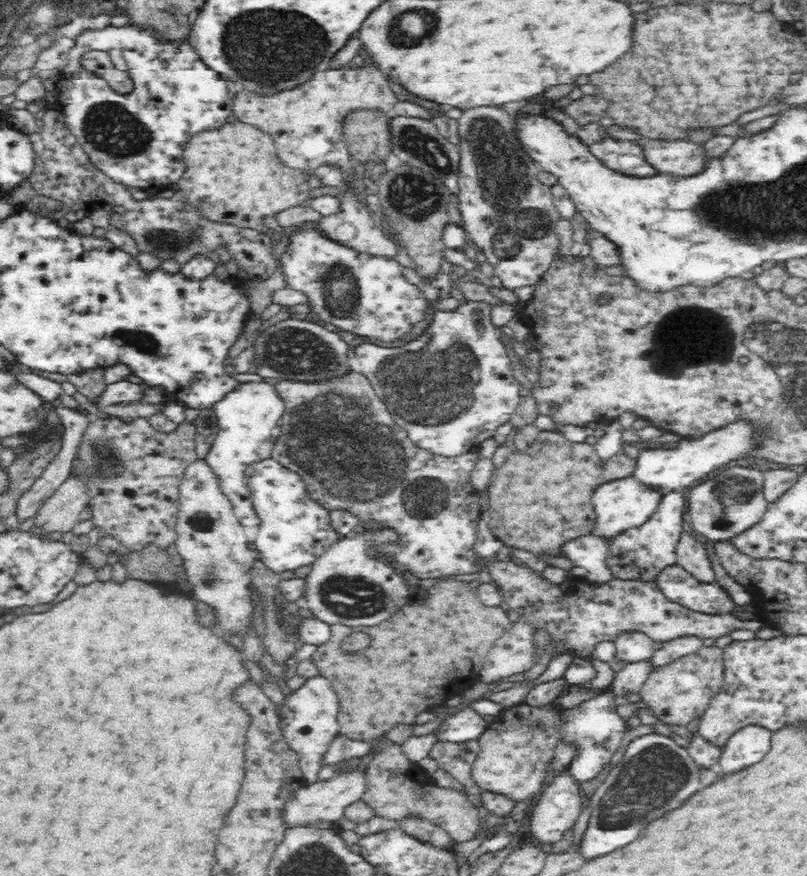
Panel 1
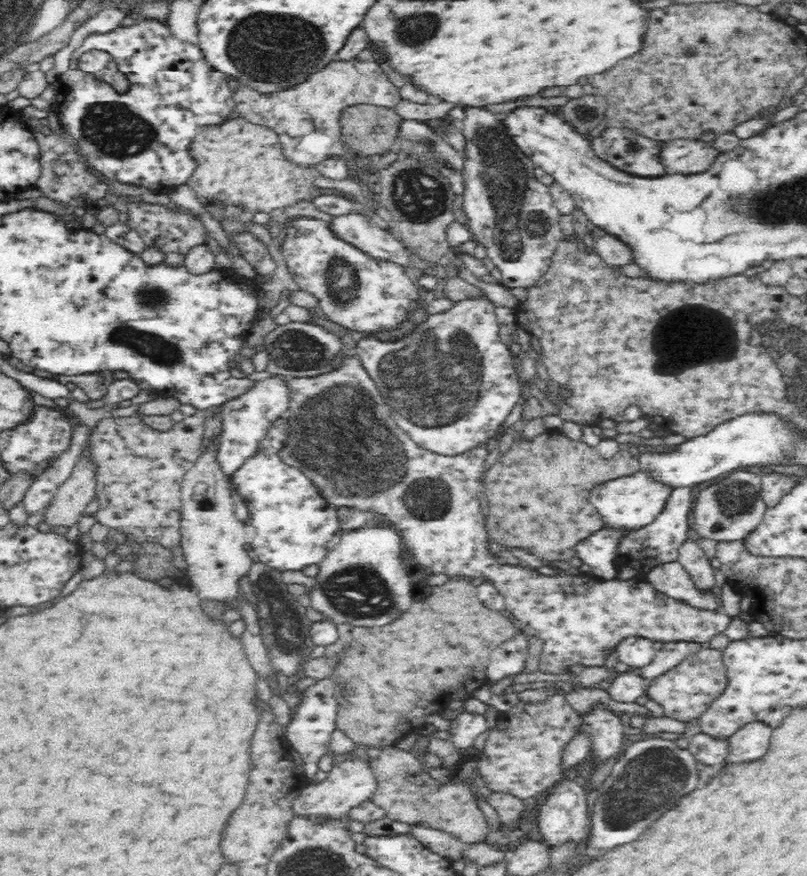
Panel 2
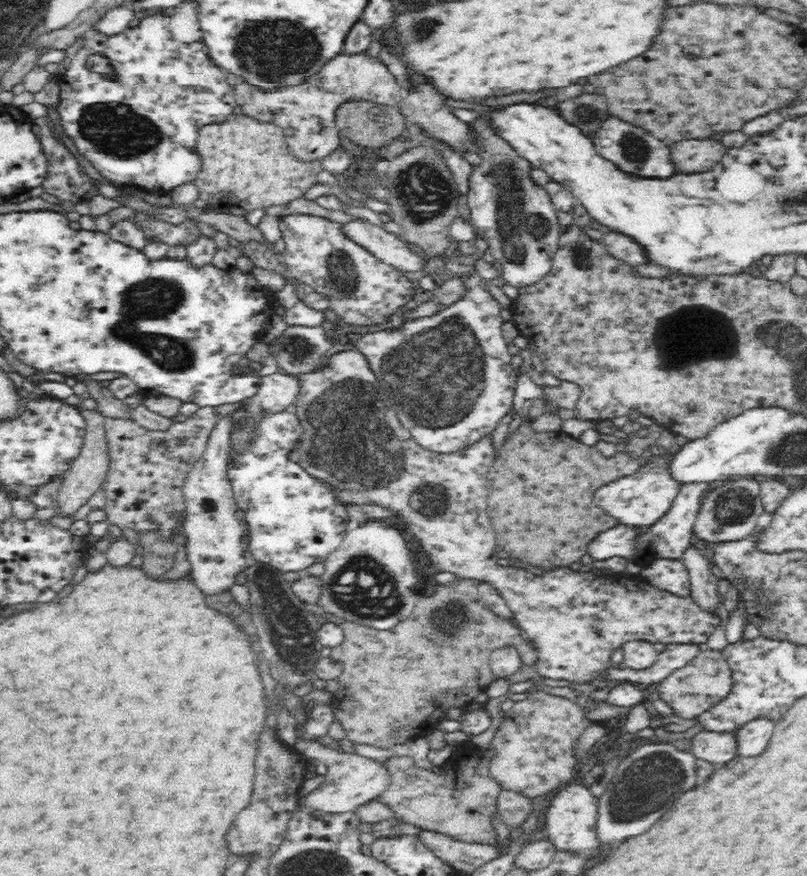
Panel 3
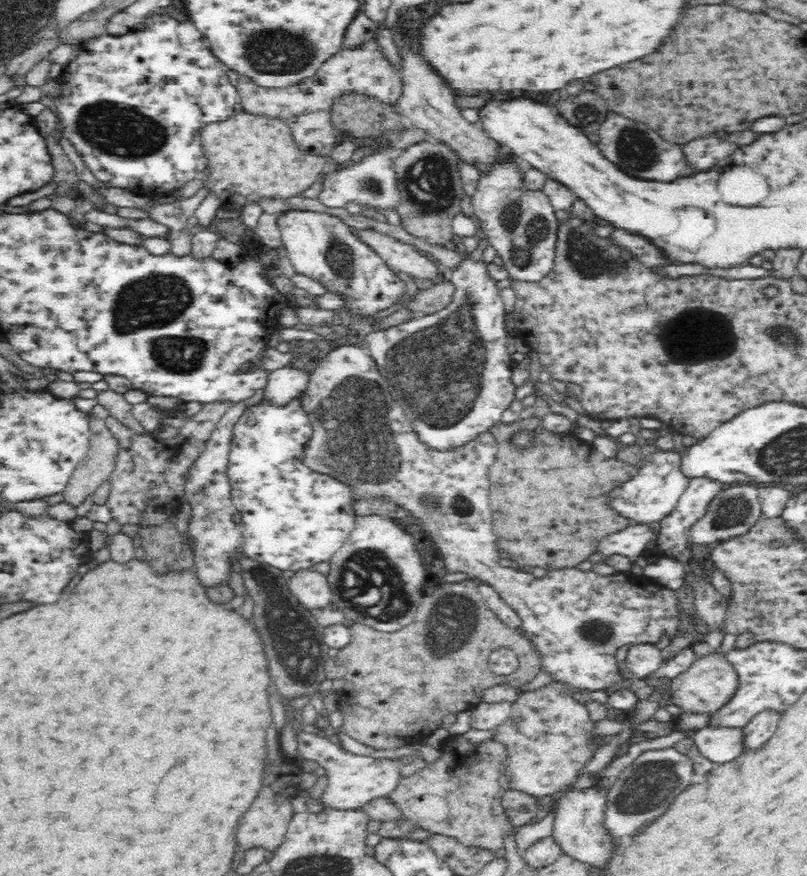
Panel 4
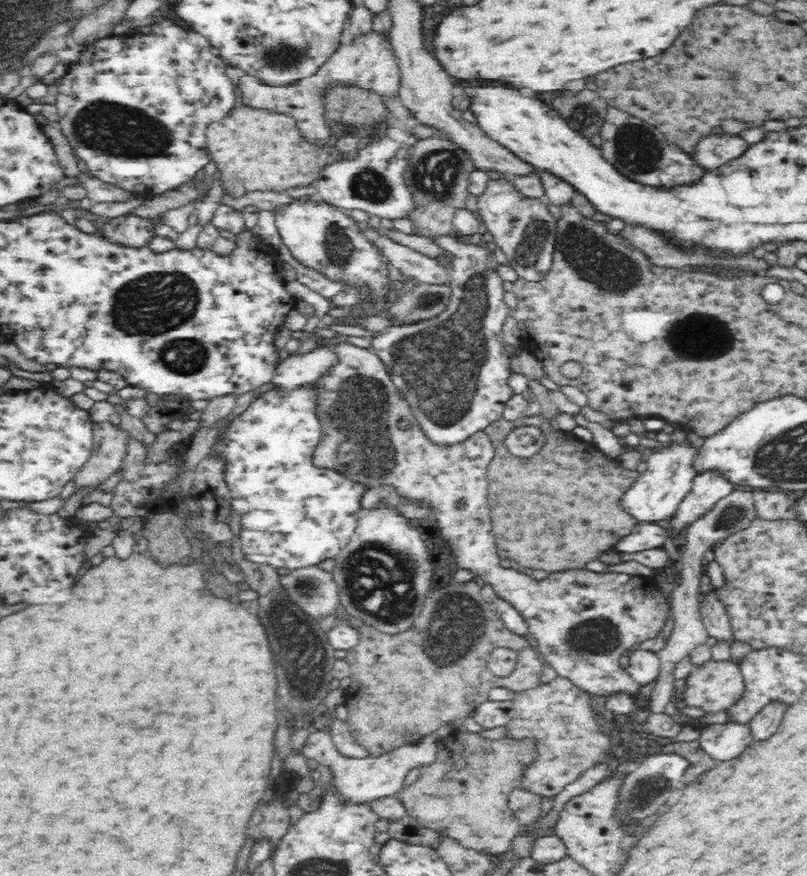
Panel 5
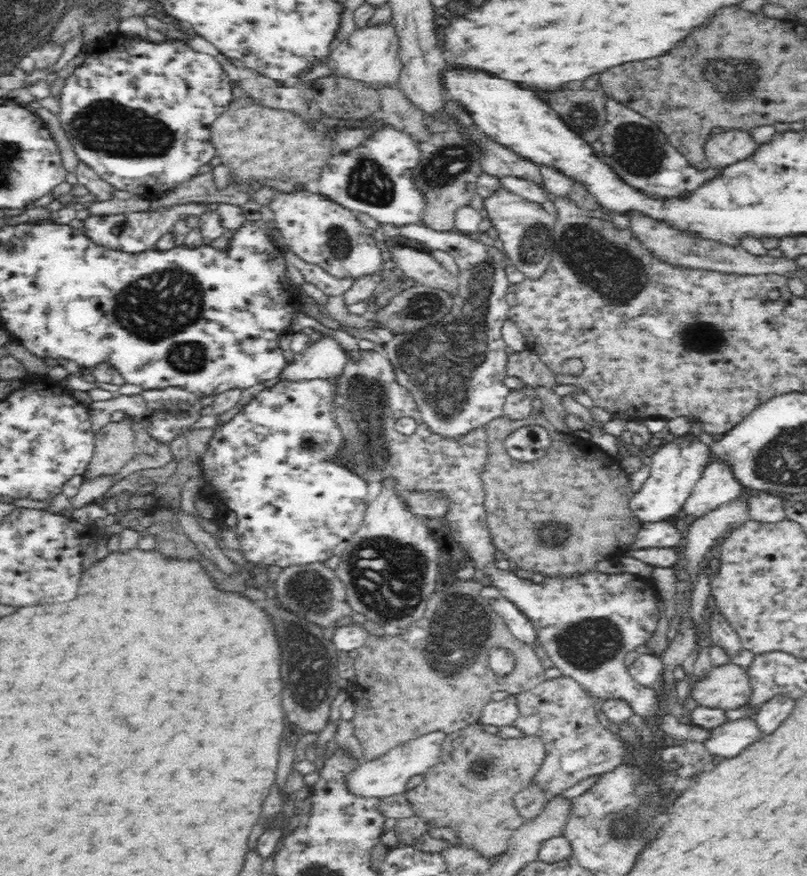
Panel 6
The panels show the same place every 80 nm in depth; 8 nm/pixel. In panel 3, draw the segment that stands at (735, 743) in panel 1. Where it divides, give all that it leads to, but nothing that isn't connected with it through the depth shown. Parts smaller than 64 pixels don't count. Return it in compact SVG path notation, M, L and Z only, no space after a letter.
M758 717L747 722L740 731L736 732L738 755L756 756L760 754L773 736L775 721L772 717Z

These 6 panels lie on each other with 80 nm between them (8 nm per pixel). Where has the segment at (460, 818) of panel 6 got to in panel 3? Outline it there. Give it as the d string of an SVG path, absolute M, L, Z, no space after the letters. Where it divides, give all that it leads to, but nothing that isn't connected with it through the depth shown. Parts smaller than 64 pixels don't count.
M466 742L455 745L451 757L443 765L431 770L416 767L413 760L406 756L390 758L390 760L386 760L386 765L392 773L392 784L378 800L394 809L395 818L401 822L416 825L421 830L450 835L466 844L487 844L497 847L498 835L496 835L496 828L494 828L494 820L501 817L498 816L496 804L503 788L491 775L490 766L494 756L496 756L496 749L492 749L492 746L481 750Z

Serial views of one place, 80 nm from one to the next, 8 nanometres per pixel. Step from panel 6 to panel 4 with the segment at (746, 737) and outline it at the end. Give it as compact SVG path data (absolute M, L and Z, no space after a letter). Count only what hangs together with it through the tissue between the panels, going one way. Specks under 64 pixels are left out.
M706 726L692 737L704 757L722 764L738 758L745 751L743 728Z

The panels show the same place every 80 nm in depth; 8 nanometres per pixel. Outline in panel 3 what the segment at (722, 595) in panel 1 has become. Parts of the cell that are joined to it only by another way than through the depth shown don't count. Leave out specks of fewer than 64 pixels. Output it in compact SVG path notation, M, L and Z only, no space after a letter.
M653 559L650 564L641 567L640 576L660 590L668 590L682 597L690 596L689 574L680 559Z

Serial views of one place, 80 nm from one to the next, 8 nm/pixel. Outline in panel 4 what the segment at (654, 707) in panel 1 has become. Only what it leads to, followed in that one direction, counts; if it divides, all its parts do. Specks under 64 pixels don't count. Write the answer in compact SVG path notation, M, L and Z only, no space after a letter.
M712 652L697 658L687 672L671 680L670 702L682 708L684 712L714 713L735 698L739 687L739 675L735 667L721 653Z

